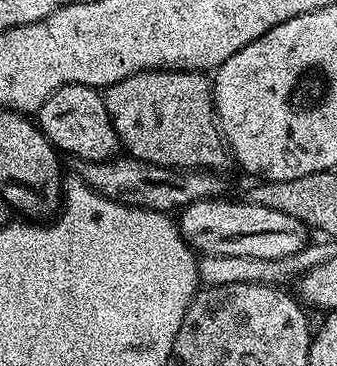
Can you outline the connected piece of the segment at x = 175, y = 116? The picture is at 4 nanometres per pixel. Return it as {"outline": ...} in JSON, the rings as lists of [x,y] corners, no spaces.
{"outline":[[[157,70],[155,72],[139,72],[117,84],[111,84],[103,93],[104,105],[112,119],[116,137],[120,140],[123,151],[135,160],[145,160],[158,166],[179,168],[181,170],[220,170],[224,163],[229,163],[230,153],[225,145],[220,125],[216,123],[216,105],[212,102],[213,81],[202,72],[184,72],[181,70]]]}

